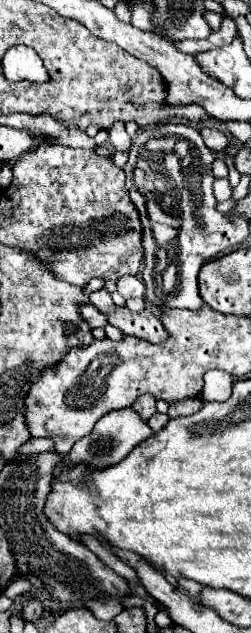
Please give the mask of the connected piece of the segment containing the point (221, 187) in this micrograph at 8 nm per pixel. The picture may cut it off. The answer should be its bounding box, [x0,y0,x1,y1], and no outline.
[214,180,232,202]

